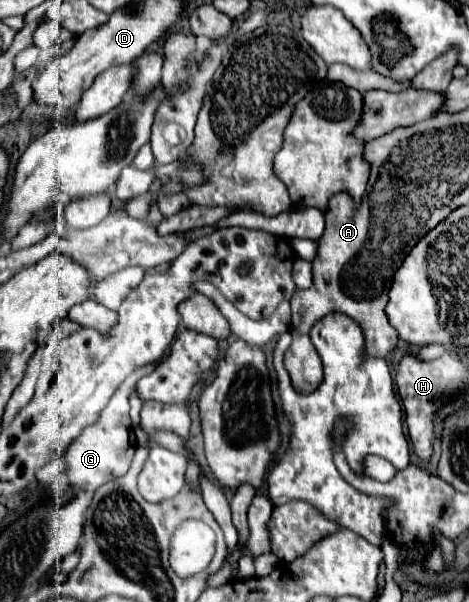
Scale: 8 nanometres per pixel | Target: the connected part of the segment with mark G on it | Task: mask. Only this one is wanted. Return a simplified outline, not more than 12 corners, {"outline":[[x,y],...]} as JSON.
{"outline":[[135,369],[65,455],[67,483],[97,491],[131,467]]}

